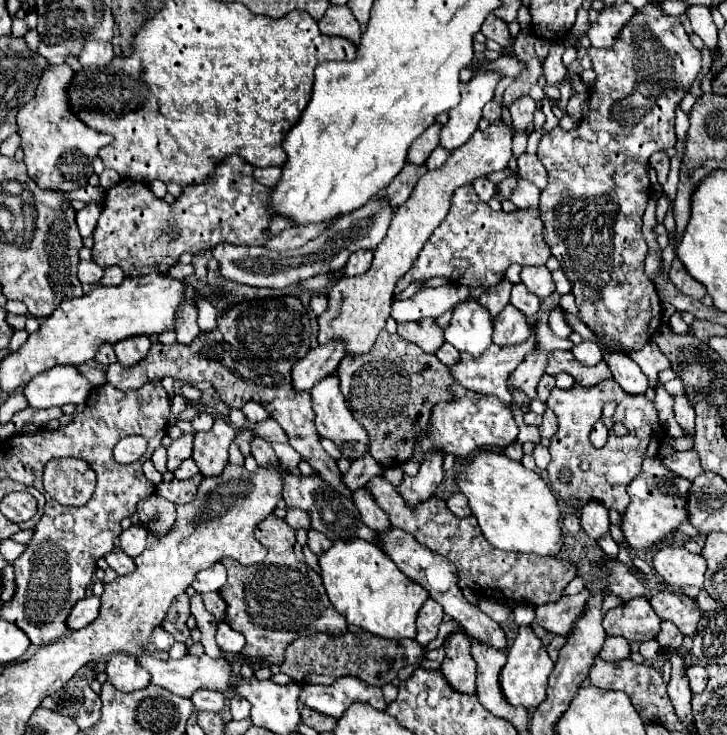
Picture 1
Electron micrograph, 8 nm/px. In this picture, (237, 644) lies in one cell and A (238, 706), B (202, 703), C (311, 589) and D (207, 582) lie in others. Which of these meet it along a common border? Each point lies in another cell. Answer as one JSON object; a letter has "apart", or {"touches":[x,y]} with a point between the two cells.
{"A":"apart","B":"apart","C":{"touches":[238,632]},"D":"apart"}

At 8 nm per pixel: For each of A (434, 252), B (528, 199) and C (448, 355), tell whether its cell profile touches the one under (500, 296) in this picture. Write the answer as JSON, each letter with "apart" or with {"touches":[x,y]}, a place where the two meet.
{"A":{"touches":[495,284]},"B":"apart","C":"apart"}

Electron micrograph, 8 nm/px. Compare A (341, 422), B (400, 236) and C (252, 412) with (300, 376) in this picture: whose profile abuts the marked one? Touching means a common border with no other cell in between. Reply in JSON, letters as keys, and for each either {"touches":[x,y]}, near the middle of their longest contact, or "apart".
{"A":{"touches":[320,379]},"B":{"touches":[333,340]},"C":"apart"}

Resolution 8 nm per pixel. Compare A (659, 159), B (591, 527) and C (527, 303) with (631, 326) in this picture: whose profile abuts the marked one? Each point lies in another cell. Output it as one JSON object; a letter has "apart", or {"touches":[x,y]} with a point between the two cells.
{"A":{"touches":[653,154]},"B":"apart","C":"apart"}

